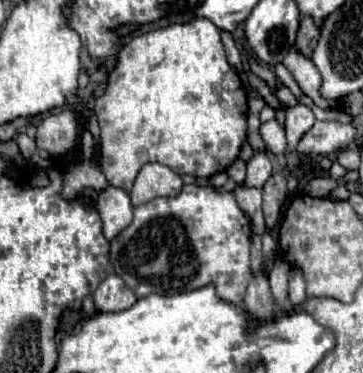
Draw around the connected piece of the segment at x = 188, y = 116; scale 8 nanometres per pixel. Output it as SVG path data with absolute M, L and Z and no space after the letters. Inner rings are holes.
M192 18L188 22L182 24L168 24L164 28L140 34L136 38L132 38L128 44L124 44L118 52L118 60L116 66L110 70L108 74L108 86L104 90L102 96L96 98L96 118L100 124L100 136L102 136L102 172L106 174L108 182L116 188L122 188L126 192L130 192L130 186L134 184L134 178L138 174L138 170L146 164L146 162L162 162L164 166L170 166L176 174L184 176L204 176L210 178L218 172L224 172L240 154L242 144L246 142L246 118L248 118L248 100L246 100L246 90L242 86L240 76L236 74L236 70L228 64L226 54L224 54L224 46L220 42L220 32L218 28L208 20L208 18Z

